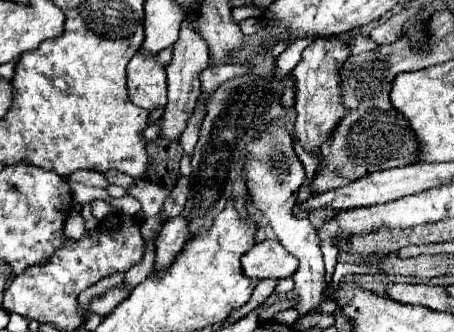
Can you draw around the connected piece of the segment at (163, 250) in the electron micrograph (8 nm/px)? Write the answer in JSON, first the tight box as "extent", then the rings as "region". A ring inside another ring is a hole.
{"extent":[156,215,190,269],"region":[[[176,215],[172,219],[168,219],[156,239],[156,269],[158,265],[166,265],[166,261],[170,261],[170,257],[174,257],[174,253],[178,253],[178,249],[182,249],[182,245],[188,239],[188,225],[190,221],[186,217]]]}

